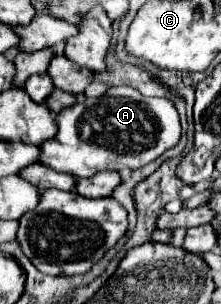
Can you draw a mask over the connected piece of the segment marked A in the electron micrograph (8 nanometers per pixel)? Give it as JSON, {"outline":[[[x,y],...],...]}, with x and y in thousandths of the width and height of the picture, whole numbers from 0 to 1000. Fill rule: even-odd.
{"outline":[[[588,283],[489,289],[471,316],[389,322],[380,336],[281,362],[253,382],[253,408],[253,447],[181,474],[181,539],[136,539],[100,553],[90,572],[109,592],[172,612],[181,625],[326,625],[335,579],[407,586],[425,579],[425,566],[462,559],[579,566],[606,553],[643,553],[643,539],[706,526],[733,500],[778,487],[824,441],[805,368],[769,329],[661,322]]]}

